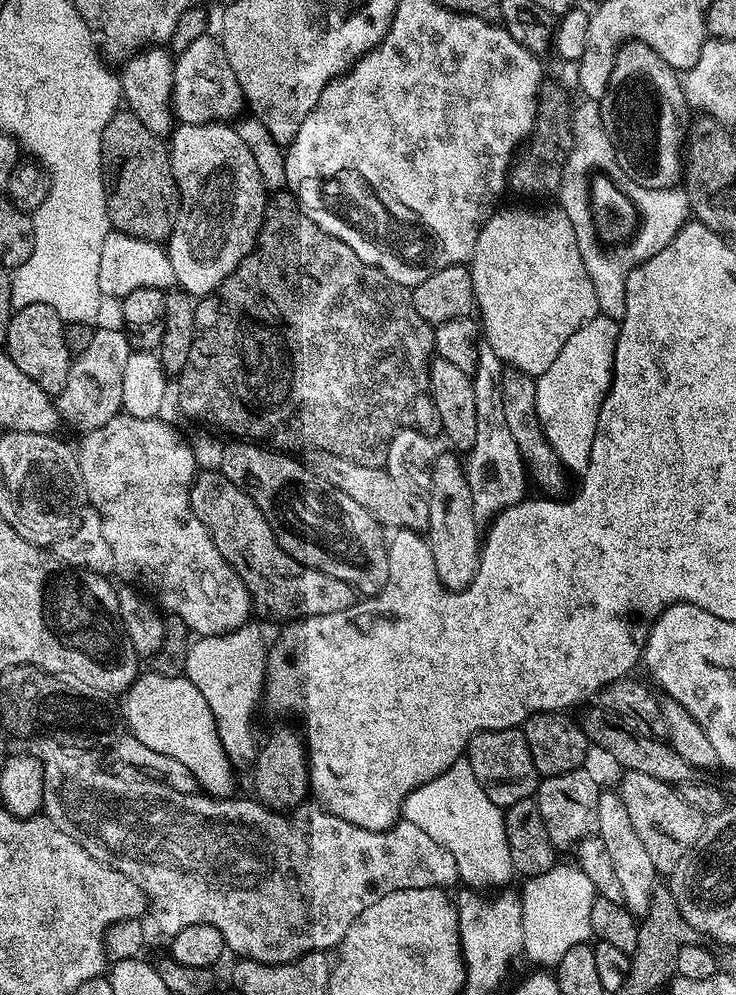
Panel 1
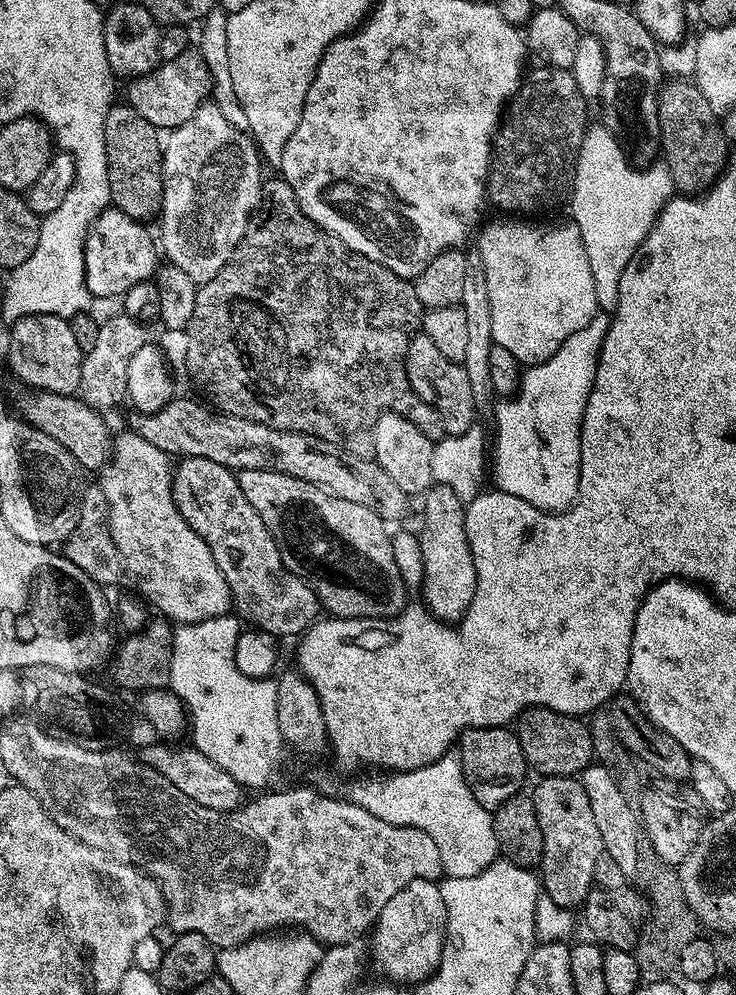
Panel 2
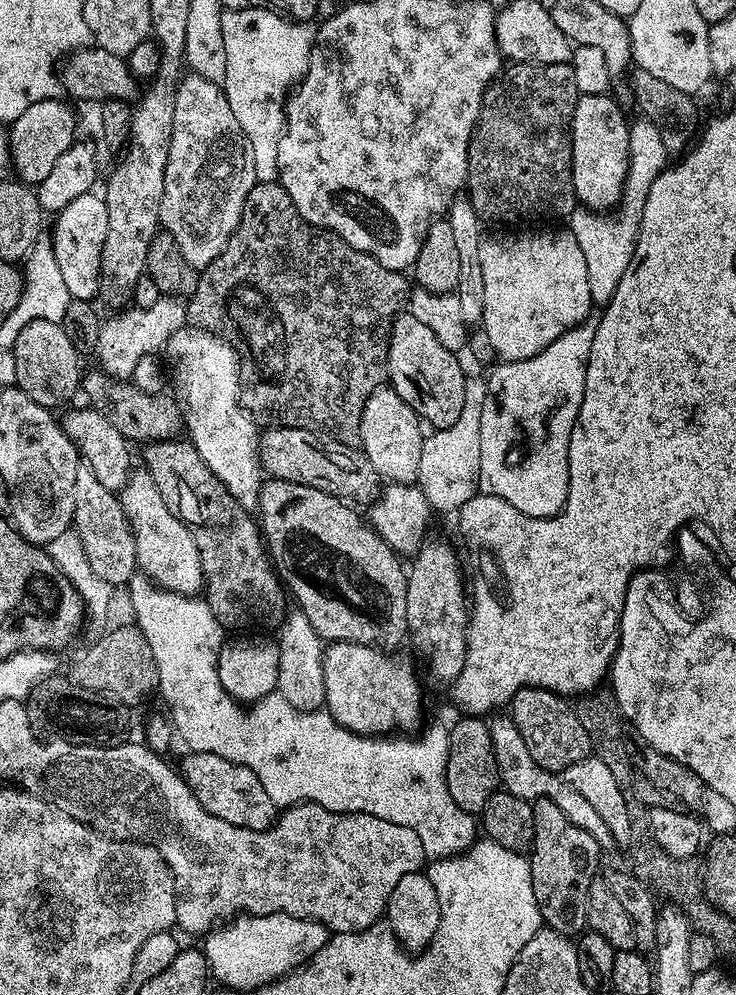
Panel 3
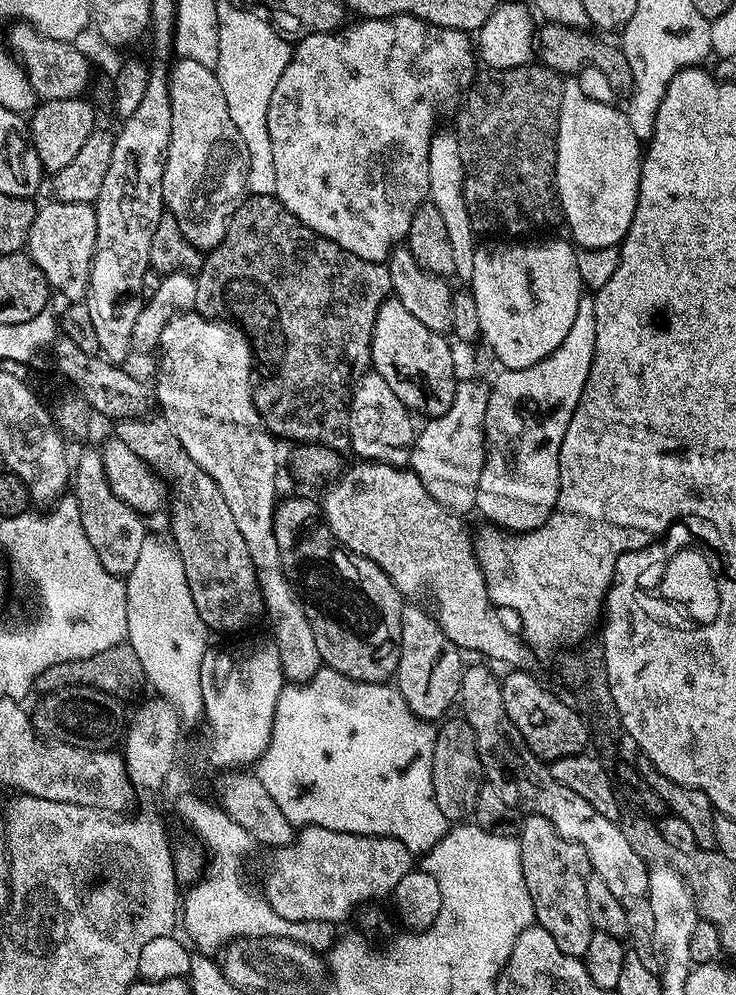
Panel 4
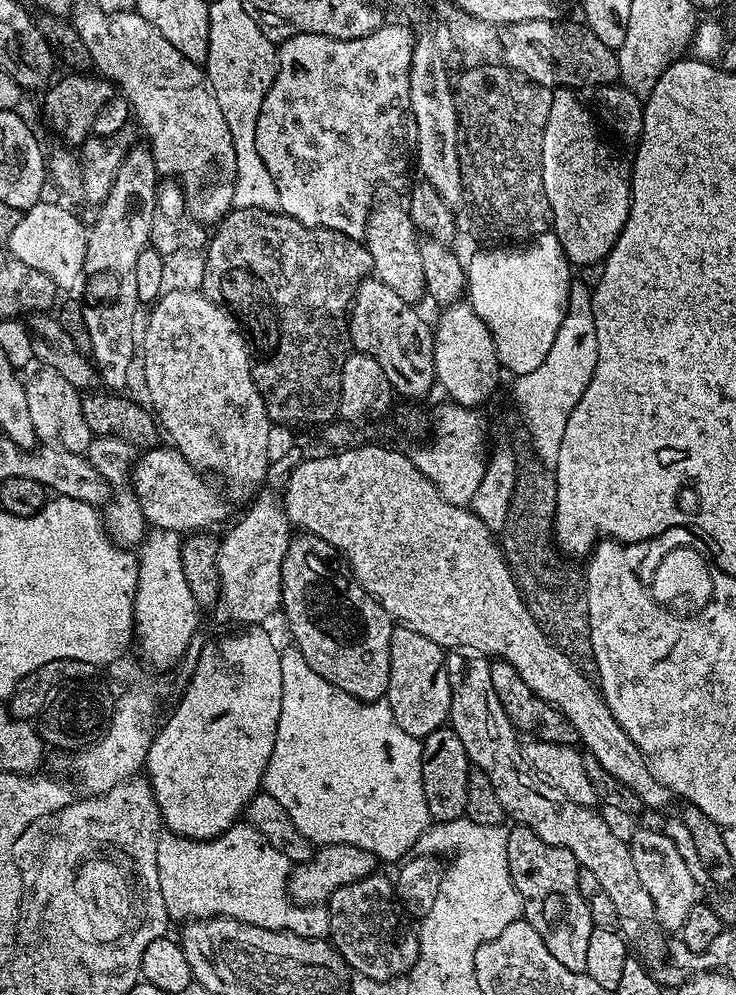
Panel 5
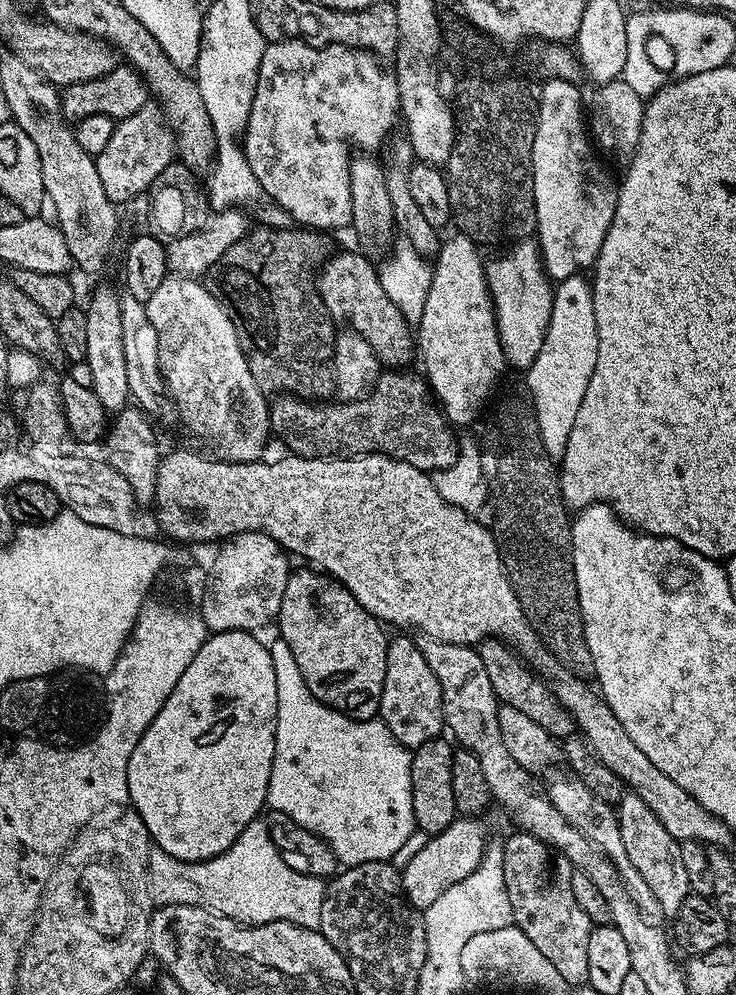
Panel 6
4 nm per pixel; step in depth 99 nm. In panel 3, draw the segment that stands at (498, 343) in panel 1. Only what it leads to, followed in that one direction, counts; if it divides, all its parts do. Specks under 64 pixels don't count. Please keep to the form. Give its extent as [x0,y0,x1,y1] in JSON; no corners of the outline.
[478,226,594,361]

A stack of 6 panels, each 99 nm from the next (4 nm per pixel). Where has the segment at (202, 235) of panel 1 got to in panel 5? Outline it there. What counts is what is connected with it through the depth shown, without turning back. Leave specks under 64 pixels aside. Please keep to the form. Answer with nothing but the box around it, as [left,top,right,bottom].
[70,2,236,226]

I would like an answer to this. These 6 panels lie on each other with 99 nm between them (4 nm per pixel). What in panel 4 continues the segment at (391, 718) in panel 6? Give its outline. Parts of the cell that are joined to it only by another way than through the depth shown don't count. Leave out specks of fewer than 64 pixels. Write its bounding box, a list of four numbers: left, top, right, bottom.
[394,607,462,721]

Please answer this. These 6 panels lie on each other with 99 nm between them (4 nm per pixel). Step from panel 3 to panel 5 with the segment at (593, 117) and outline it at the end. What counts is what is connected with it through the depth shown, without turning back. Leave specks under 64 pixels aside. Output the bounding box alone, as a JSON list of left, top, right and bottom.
[542,90,630,265]

